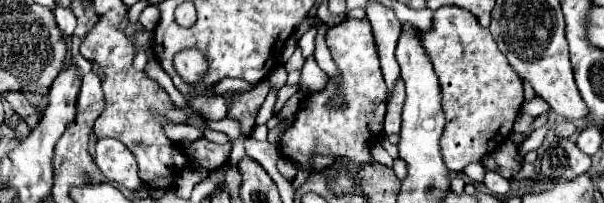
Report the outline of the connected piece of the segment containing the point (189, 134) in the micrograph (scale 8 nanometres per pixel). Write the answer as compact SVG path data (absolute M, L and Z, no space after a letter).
M165 120L163 122L163 130L165 130L165 134L167 134L167 138L169 140L179 140L179 142L193 142L193 140L197 140L197 138L201 138L203 136L203 132L199 130L199 128L193 128L193 126L189 126L189 124L175 124L175 126L169 126L169 122Z

